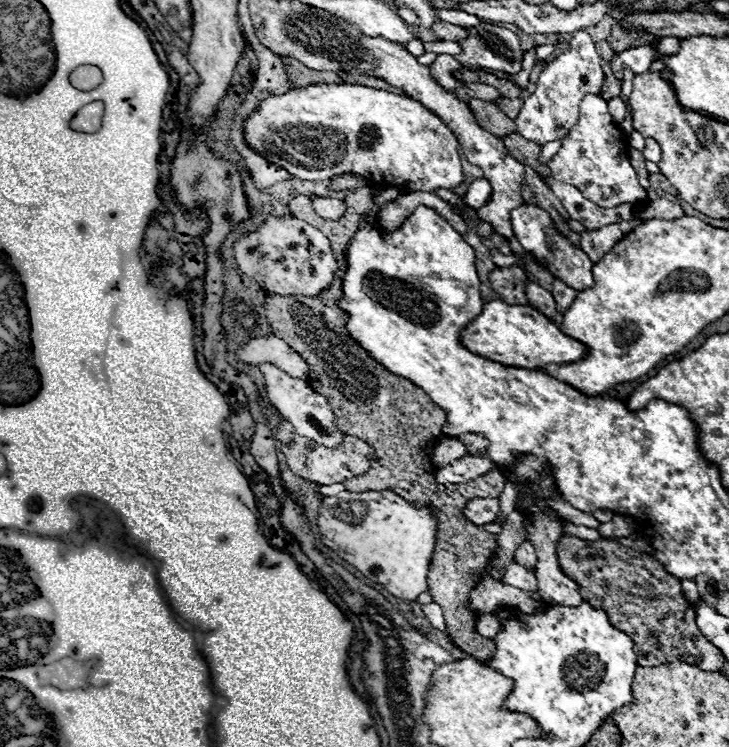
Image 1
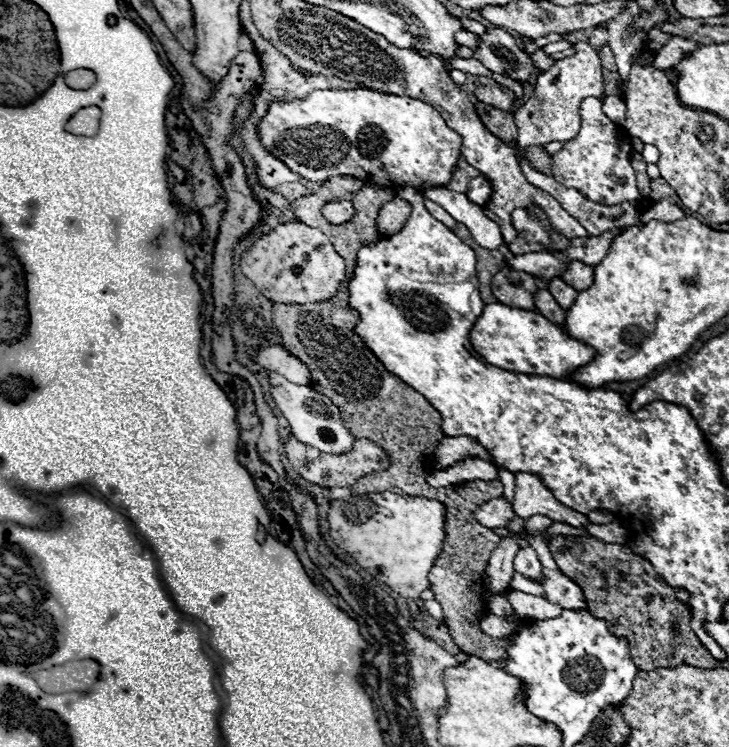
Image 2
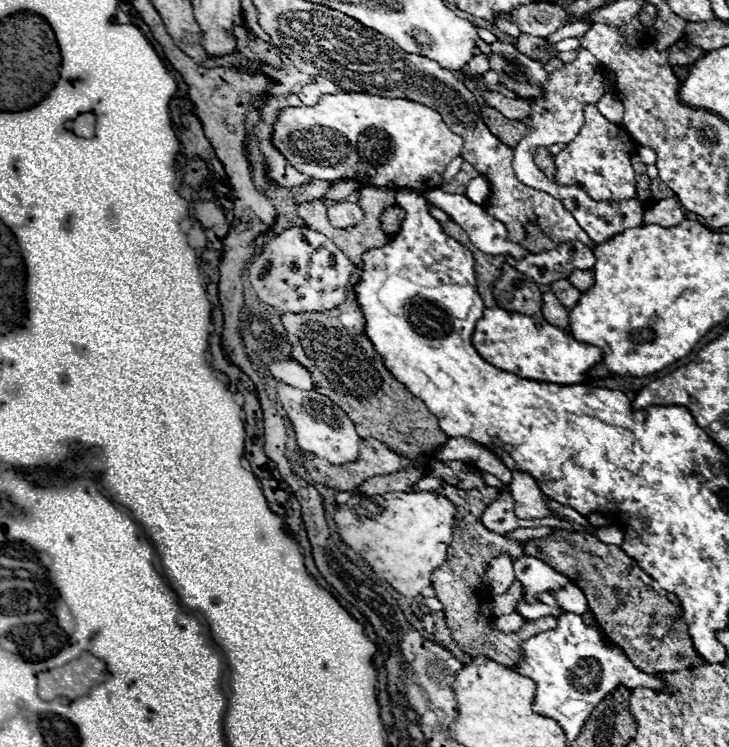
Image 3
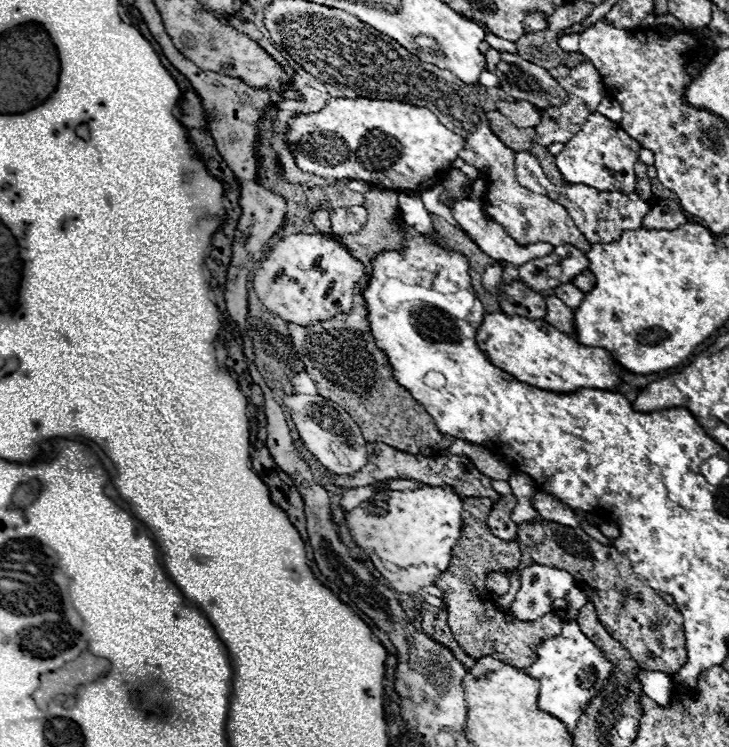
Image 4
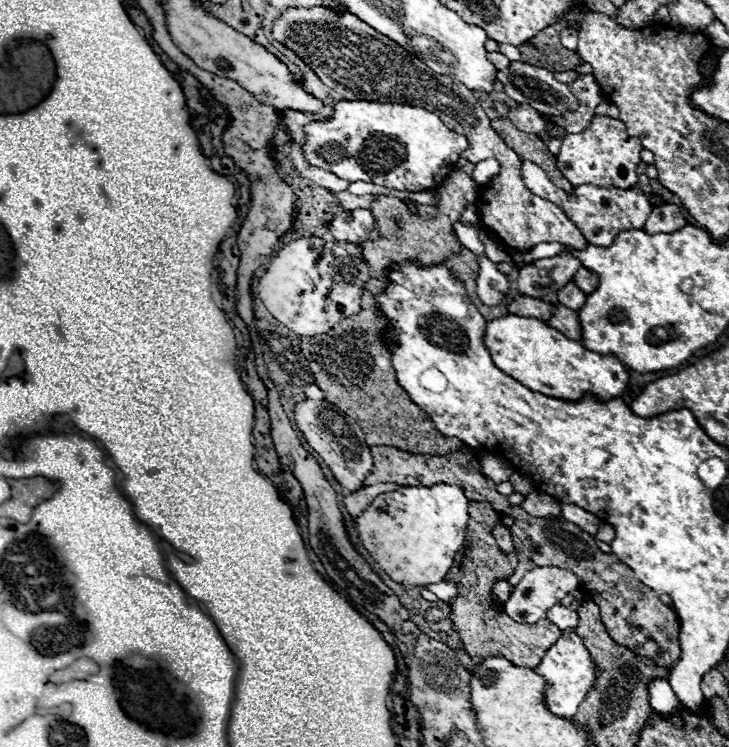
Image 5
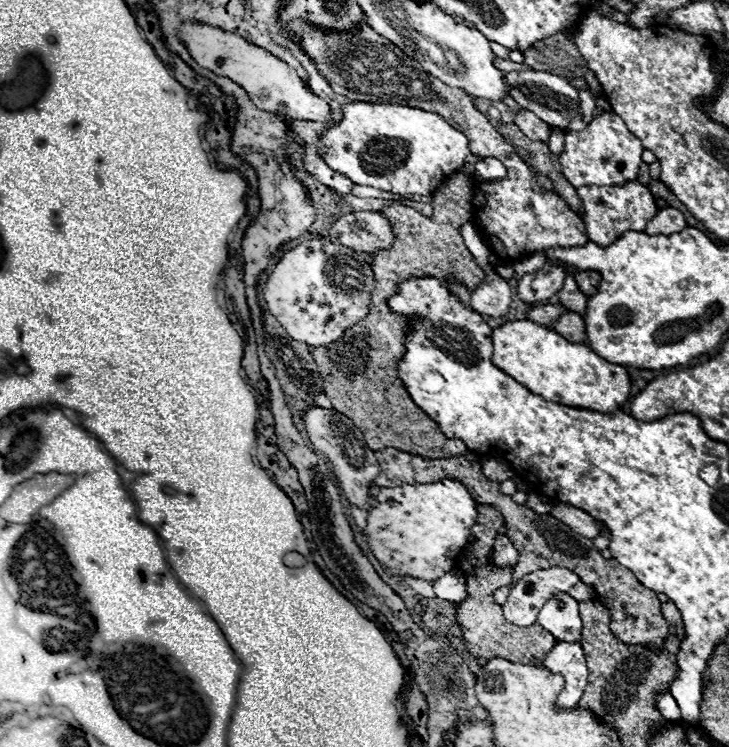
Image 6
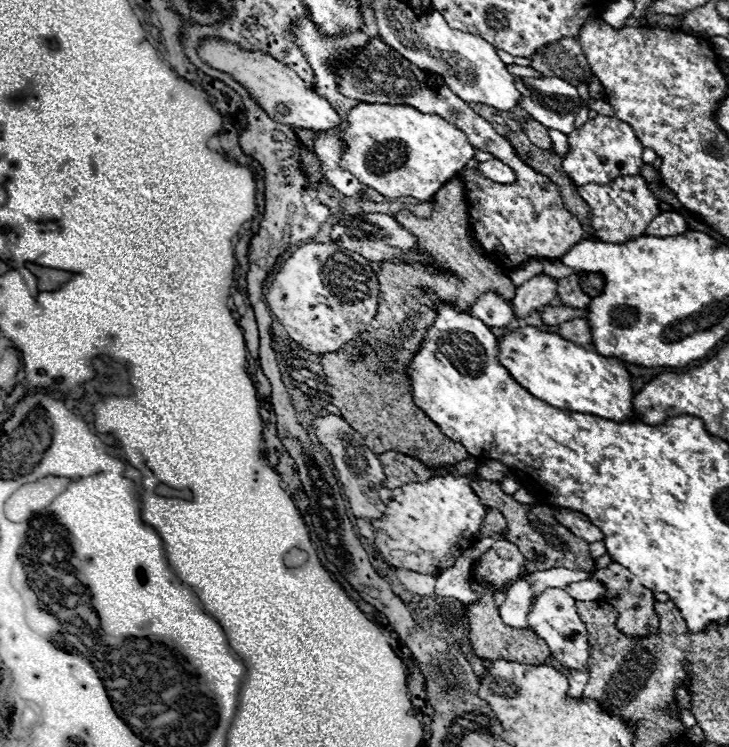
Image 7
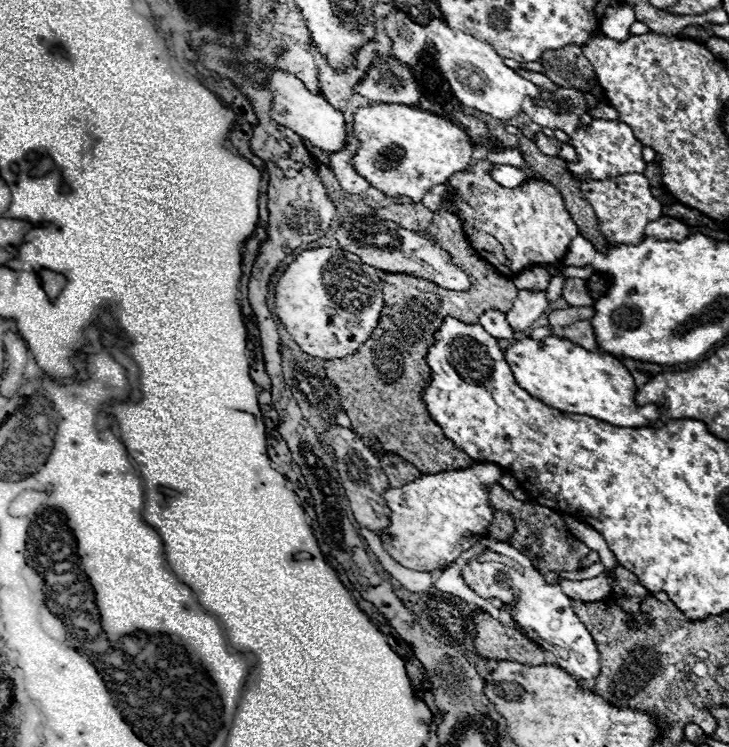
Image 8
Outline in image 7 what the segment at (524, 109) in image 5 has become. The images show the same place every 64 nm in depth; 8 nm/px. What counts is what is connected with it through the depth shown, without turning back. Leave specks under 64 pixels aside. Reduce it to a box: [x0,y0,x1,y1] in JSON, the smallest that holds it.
[522,118,552,150]

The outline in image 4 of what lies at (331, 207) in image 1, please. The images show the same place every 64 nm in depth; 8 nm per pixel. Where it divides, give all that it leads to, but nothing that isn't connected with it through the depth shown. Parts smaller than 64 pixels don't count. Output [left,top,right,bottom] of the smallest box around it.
[330,206,368,234]

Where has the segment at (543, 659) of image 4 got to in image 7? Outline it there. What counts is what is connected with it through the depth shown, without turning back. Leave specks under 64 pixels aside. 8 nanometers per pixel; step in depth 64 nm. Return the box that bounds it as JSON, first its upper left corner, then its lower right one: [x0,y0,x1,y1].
[550,656,588,698]

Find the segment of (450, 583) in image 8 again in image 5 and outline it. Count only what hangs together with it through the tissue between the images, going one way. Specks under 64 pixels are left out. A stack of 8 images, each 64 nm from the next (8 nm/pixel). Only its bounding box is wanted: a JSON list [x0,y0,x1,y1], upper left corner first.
[426,580,456,602]

